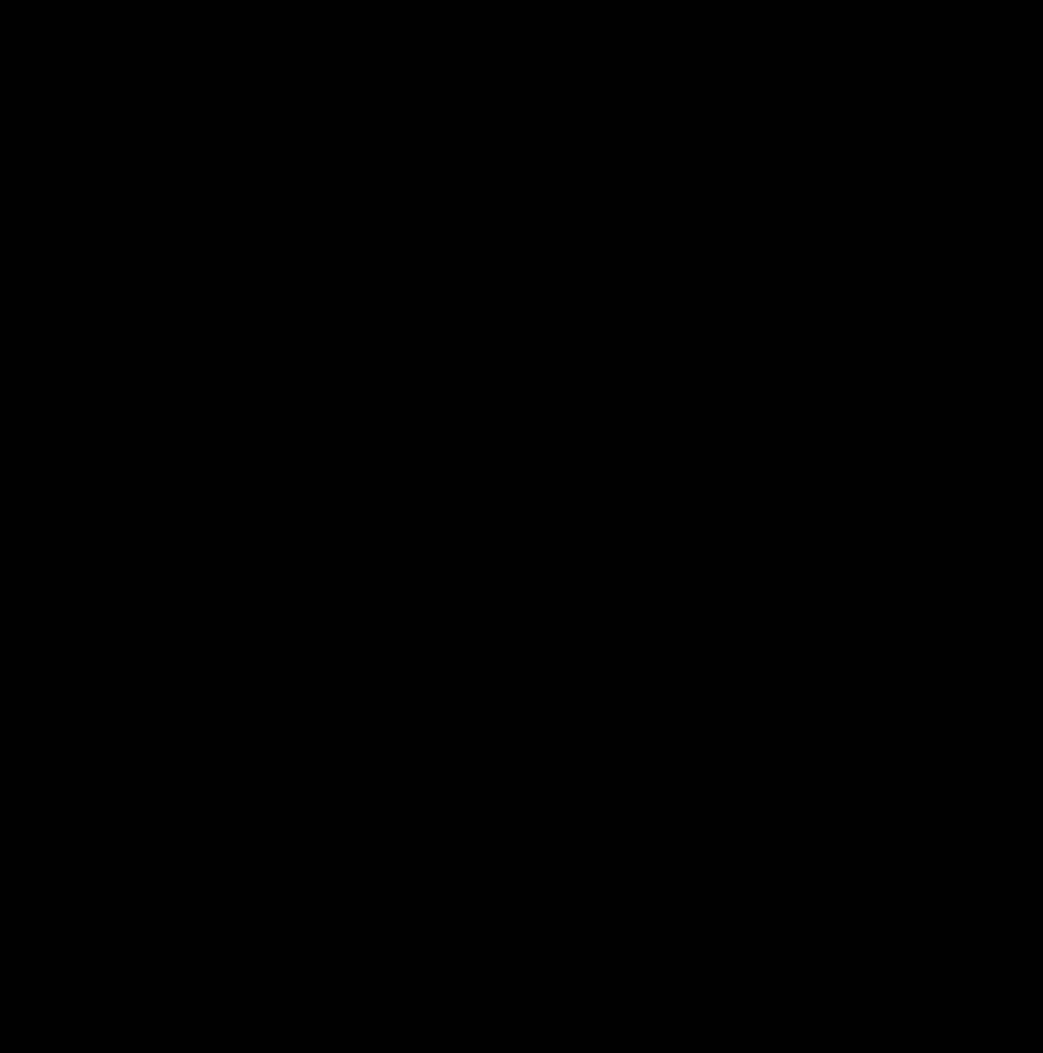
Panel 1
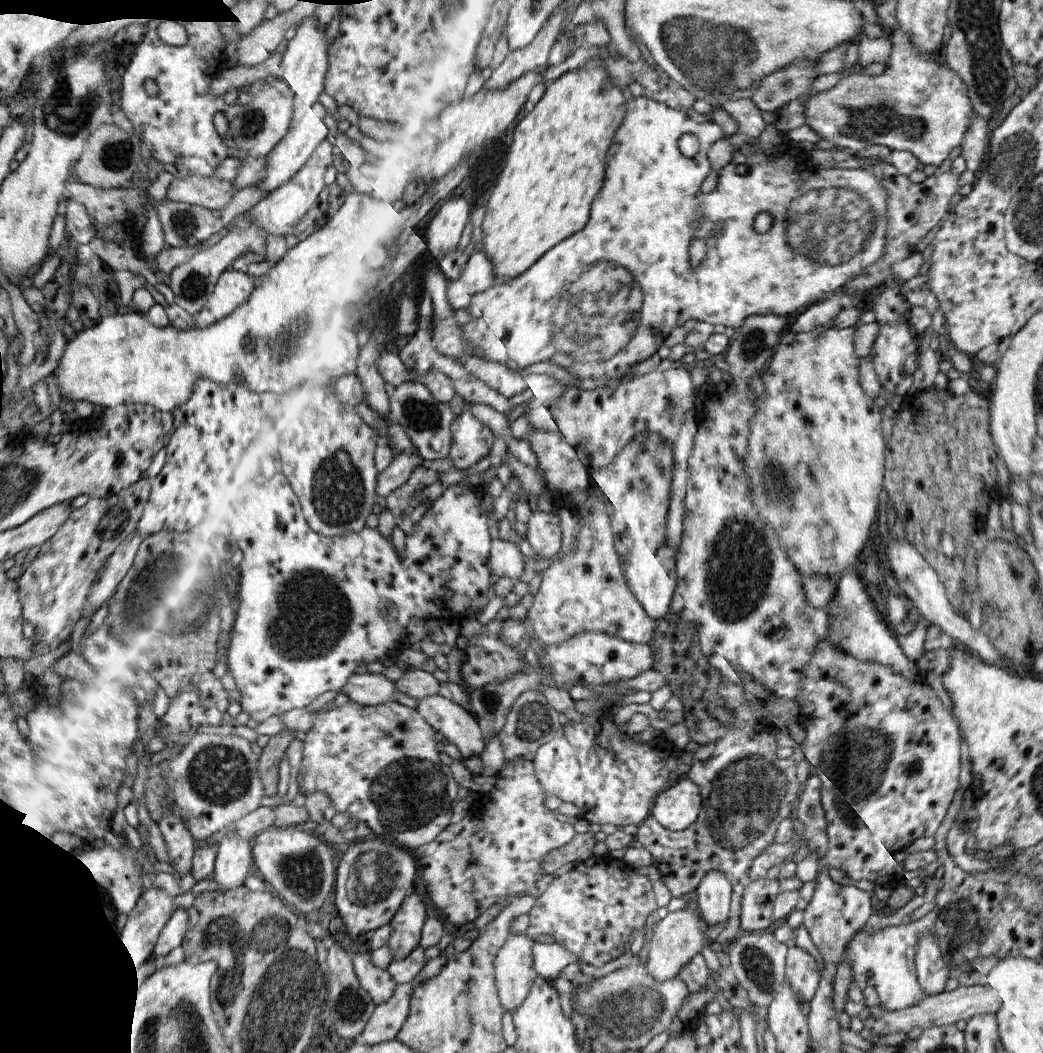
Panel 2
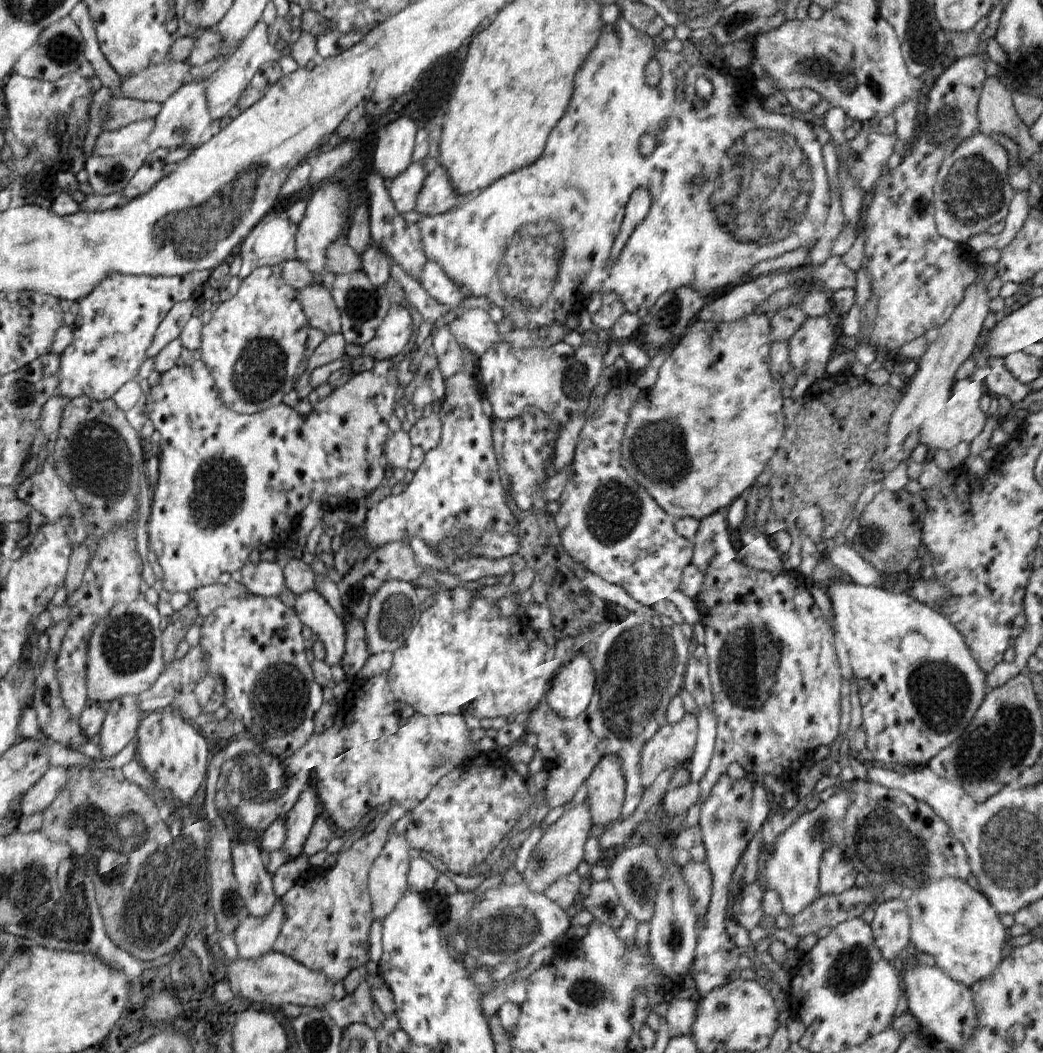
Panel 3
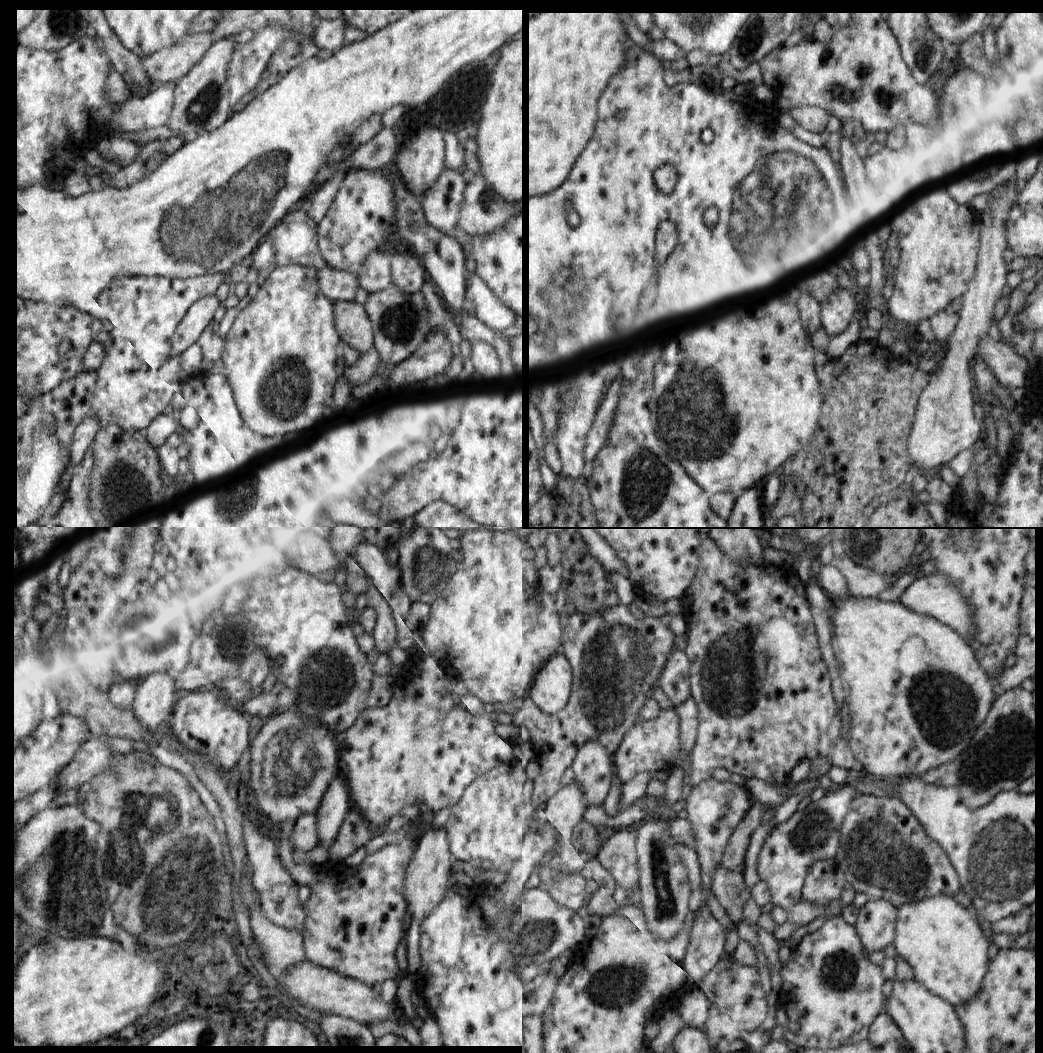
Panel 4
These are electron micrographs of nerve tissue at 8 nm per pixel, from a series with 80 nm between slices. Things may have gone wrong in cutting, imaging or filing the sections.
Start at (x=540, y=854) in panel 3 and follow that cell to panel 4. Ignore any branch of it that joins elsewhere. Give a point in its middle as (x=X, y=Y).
(x=566, y=810)

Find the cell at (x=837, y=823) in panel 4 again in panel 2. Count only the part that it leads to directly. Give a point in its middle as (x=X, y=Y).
(x=887, y=960)

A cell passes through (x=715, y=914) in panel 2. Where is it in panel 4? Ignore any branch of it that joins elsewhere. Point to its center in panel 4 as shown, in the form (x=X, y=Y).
(x=593, y=765)

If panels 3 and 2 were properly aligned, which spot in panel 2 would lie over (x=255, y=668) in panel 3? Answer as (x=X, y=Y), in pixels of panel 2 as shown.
(x=383, y=769)

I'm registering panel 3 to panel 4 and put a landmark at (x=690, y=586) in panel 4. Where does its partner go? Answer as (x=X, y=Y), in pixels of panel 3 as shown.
(x=711, y=588)

